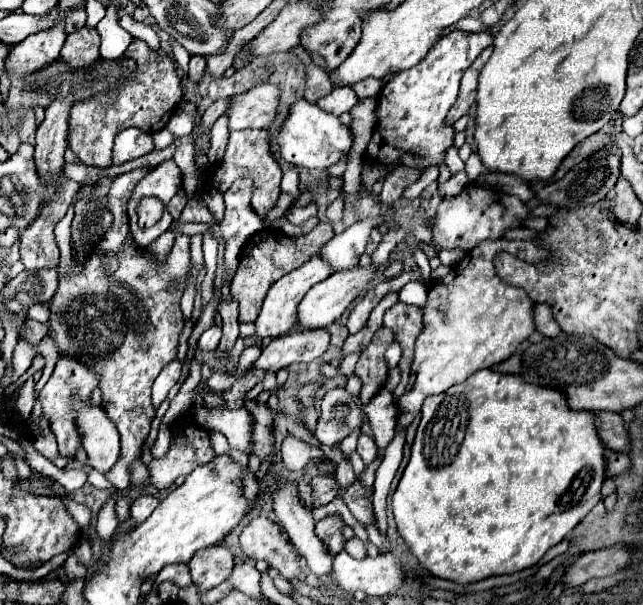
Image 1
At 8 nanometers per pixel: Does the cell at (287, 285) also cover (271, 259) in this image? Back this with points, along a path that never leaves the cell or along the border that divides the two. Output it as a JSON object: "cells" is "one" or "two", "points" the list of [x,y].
{"cells":"two","points":[[264,300],[274,282],[277,282],[282,276],[288,275],[292,270],[296,270],[296,268],[300,268],[300,266],[306,263]]}

